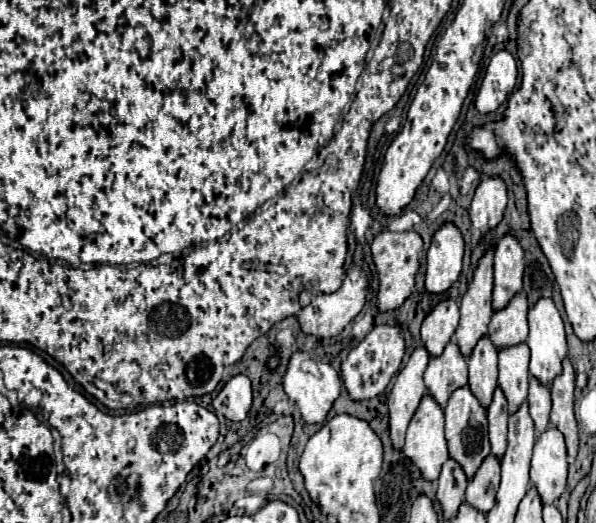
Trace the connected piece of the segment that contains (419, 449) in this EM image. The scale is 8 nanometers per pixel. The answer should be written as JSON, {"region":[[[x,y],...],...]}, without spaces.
{"region":[[[431,394],[423,396],[415,416],[411,418],[403,452],[421,470],[423,478],[439,478],[441,466],[449,458],[449,452],[445,440],[443,406],[435,404],[435,400],[431,400]]]}

